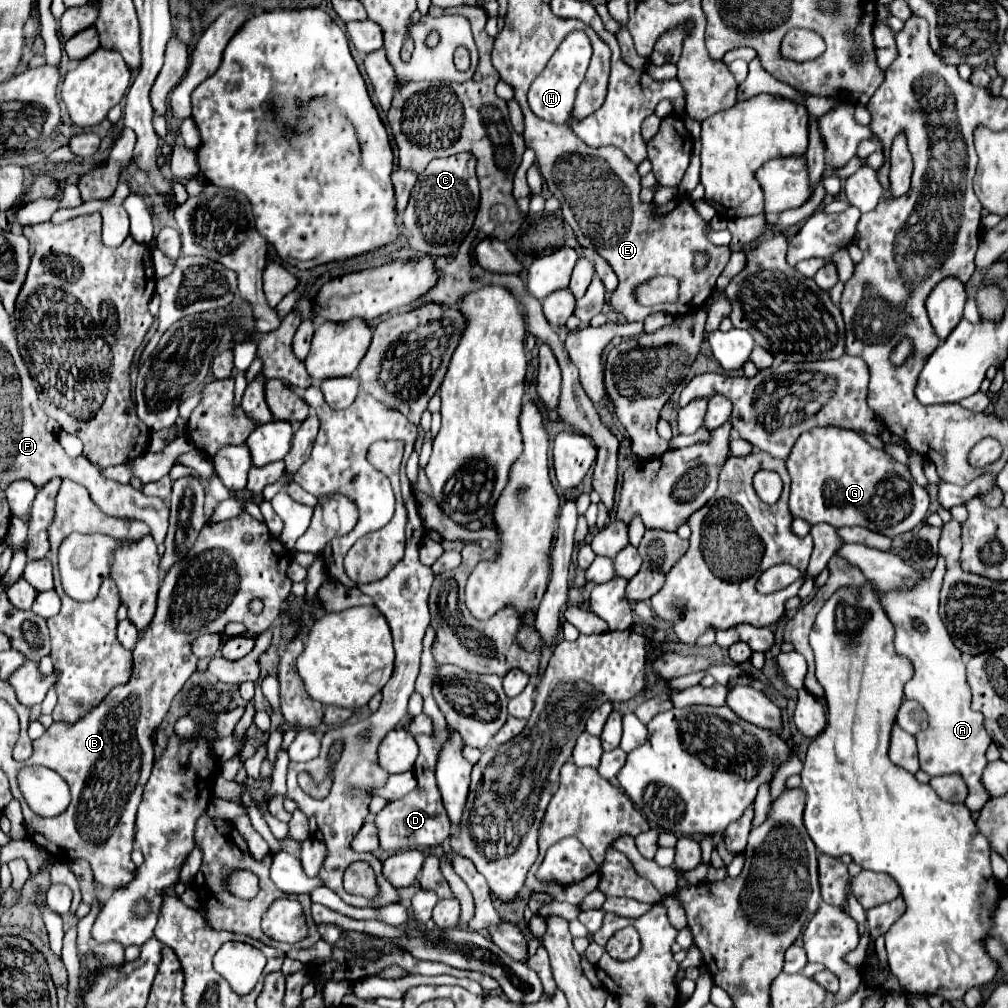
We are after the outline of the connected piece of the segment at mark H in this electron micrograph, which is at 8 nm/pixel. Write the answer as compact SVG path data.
M573 31L565 37L565 41L557 47L553 57L549 59L543 73L533 81L529 89L529 105L531 111L545 121L551 123L569 123L573 117L573 103L577 87L581 85L581 79L585 77L585 69L591 59L591 43L583 31Z

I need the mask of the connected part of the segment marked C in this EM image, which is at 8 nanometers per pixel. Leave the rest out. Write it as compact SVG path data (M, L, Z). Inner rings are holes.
M459 153L447 159L433 159L427 169L417 177L417 183L409 197L409 205L403 213L403 223L409 233L407 243L411 249L435 257L455 255L459 247L457 239L465 237L471 231L479 209L479 183L475 165L475 155Z

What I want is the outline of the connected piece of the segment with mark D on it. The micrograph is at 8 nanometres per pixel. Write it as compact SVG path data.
M427 631L425 639L423 639L423 655L421 655L421 671L415 683L415 691L423 695L423 713L429 715L435 723L435 737L427 737L427 735L419 735L415 737L417 745L419 745L419 757L415 761L413 773L417 777L417 789L411 791L409 795L405 795L403 799L397 799L393 803L389 803L383 811L377 813L375 823L379 827L379 839L381 839L381 847L383 849L417 849L417 847L433 847L433 845L441 845L449 835L451 835L451 823L447 817L447 811L441 803L441 795L437 791L437 783L435 783L435 761L437 761L437 753L441 749L441 743L447 737L447 721L443 717L443 713L439 711L435 699L433 699L433 681L437 677L437 661L433 659L431 653L431 645L435 639L435 631Z

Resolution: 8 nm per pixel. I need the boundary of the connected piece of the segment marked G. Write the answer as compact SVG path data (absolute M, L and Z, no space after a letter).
M813 427L797 439L785 465L791 477L789 511L811 525L829 523L835 529L859 525L895 537L915 529L929 509L929 495L915 483L909 467L905 467L905 475L899 475L903 465L883 449L873 449L857 431Z

